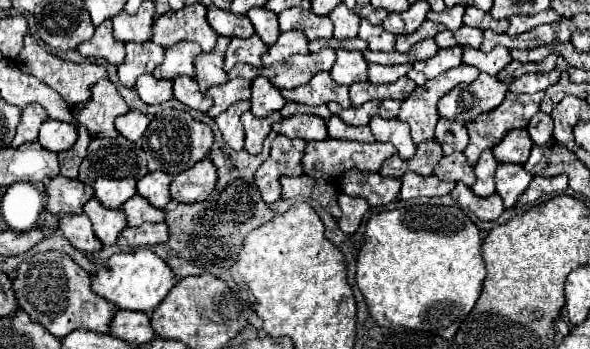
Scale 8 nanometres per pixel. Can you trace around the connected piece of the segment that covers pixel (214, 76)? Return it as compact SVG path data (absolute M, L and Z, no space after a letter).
M219 36L217 44L211 52L203 52L197 56L195 80L199 82L201 92L207 92L207 88L227 82L227 74L223 70L223 58L225 58L225 50L227 50L229 40L231 38L227 38L227 36Z

